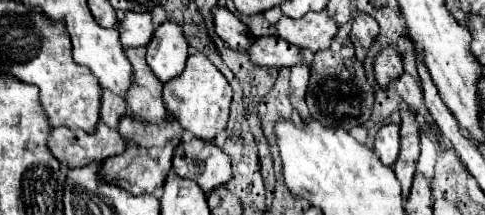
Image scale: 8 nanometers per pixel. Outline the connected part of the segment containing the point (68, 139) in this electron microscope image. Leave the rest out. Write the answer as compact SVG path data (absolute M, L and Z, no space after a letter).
M97 124L95 132L71 130L71 128L53 128L49 138L49 150L67 166L85 166L89 162L103 162L109 156L115 156L125 150L125 140L119 130Z

